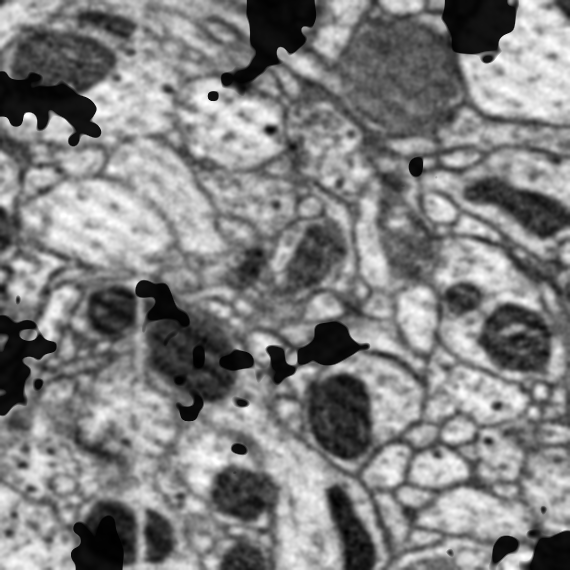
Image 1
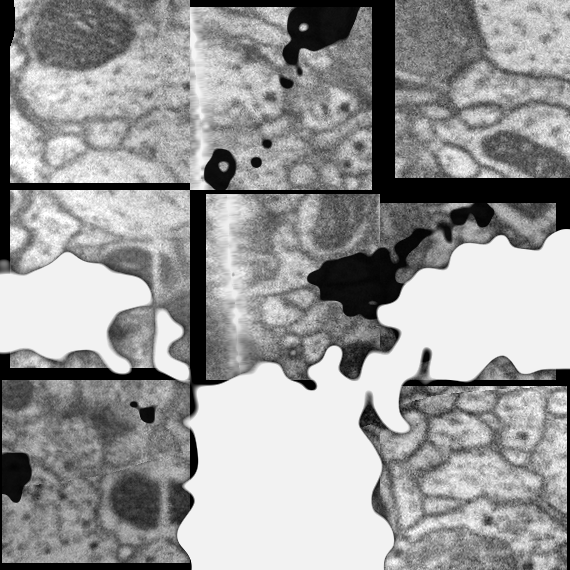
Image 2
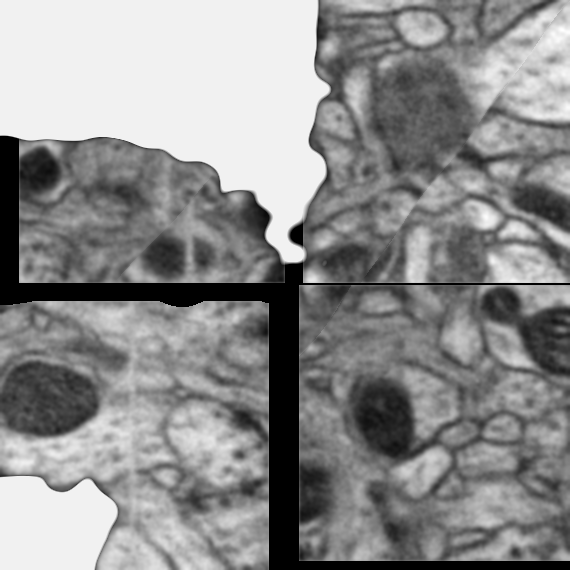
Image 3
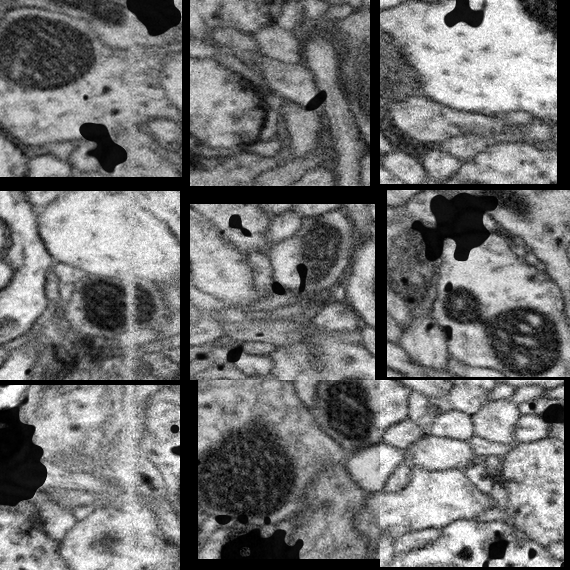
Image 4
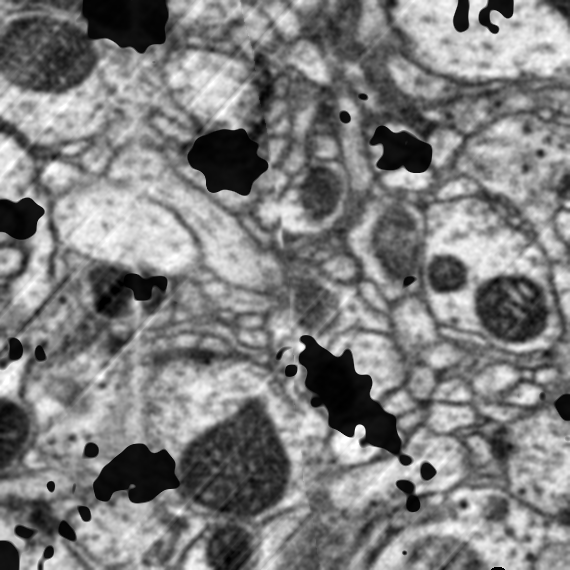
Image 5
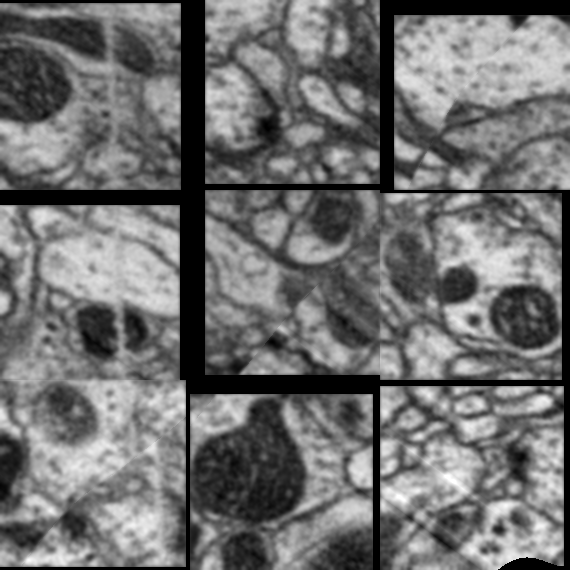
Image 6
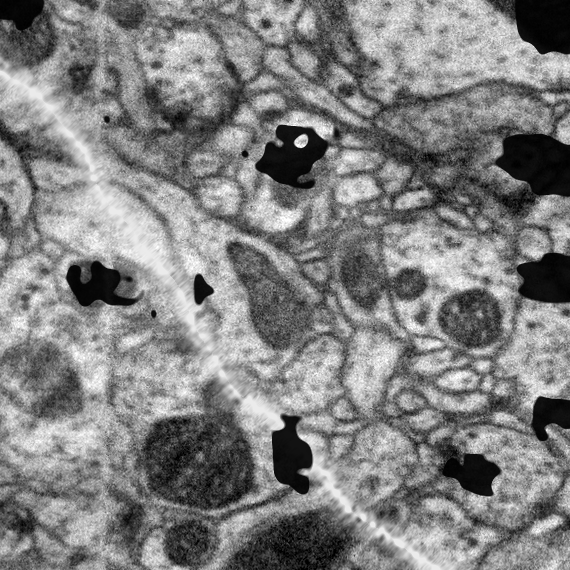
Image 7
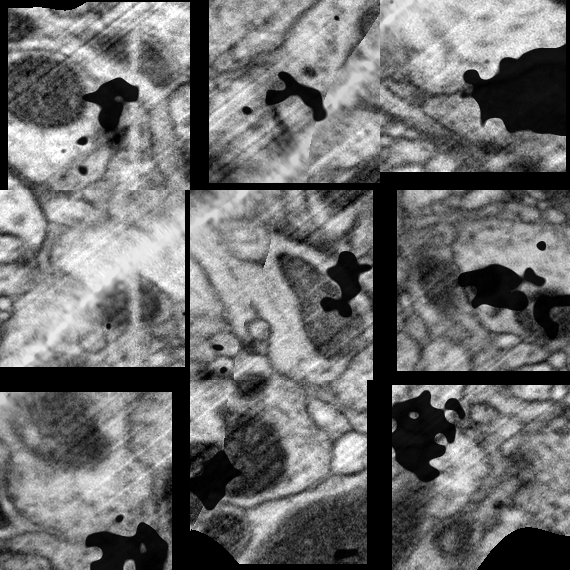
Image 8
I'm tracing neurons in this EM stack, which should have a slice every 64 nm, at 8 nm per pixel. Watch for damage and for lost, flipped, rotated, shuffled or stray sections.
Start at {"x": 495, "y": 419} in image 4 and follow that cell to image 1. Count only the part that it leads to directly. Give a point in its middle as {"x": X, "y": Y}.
{"x": 504, "y": 455}

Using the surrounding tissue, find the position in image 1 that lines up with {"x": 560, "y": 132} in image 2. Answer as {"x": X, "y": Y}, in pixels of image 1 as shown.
{"x": 538, "y": 175}

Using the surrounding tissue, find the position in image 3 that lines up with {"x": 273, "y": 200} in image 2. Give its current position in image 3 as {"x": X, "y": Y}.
{"x": 244, "y": 569}

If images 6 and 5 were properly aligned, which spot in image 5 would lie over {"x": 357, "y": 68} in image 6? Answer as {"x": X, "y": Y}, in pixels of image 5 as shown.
{"x": 353, "y": 37}

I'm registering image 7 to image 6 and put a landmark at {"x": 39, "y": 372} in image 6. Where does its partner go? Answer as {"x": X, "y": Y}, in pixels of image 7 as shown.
{"x": 24, "y": 320}

